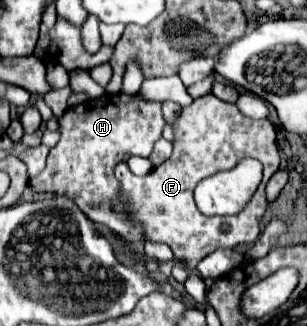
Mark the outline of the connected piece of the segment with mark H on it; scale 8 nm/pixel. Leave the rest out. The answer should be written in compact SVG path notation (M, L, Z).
M102 95L100 99L88 99L80 105L70 107L62 117L60 117L60 141L56 147L50 149L46 169L38 173L36 177L30 179L30 189L36 193L56 193L72 199L78 209L82 209L92 221L120 233L124 239L138 239L142 231L138 231L136 223L130 223L130 217L126 215L126 205L118 199L118 181L114 177L114 167L120 161L128 161L130 157L148 157L152 153L154 143L162 137L164 129L164 117L162 117L162 107L160 103L152 103L142 99L140 95Z

